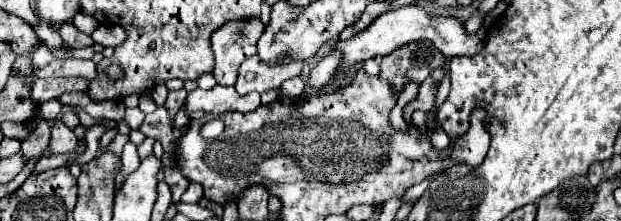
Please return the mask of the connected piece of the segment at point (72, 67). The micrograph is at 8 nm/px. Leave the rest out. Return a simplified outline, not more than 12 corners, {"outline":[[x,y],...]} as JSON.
{"outline":[[52,60],[36,78],[82,76],[96,78],[92,60]]}

